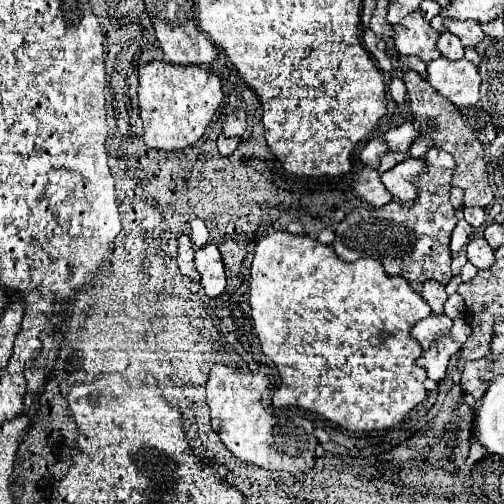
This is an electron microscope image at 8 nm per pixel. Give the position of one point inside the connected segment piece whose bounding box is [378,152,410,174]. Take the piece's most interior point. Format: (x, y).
(390, 159)

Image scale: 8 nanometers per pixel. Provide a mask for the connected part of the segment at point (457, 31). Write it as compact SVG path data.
M444 18L444 26L448 32L452 32L454 36L460 38L460 42L468 48L476 48L480 44L480 40L484 38L484 32L480 28L478 22L460 22L454 18Z

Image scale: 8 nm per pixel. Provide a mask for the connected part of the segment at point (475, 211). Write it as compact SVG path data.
M464 208L464 220L466 220L470 226L478 228L478 226L484 224L486 212L484 212L482 208Z

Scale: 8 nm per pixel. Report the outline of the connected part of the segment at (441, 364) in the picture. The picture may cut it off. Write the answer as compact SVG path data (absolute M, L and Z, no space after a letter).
M446 334L446 336L442 336L438 342L434 342L434 346L430 346L430 348L416 360L416 364L422 366L422 368L428 372L428 378L430 378L430 380L440 382L440 380L444 380L444 376L446 376L446 366L448 366L450 356L454 356L460 348L462 348L462 344L456 342L456 340L452 338L452 334Z

